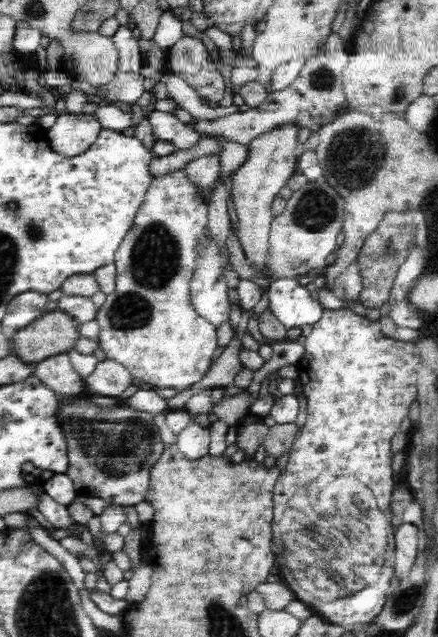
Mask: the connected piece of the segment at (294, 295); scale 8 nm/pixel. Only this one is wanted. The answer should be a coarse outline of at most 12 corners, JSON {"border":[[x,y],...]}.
{"border":[[294,278],[270,283],[269,307],[287,329],[314,325],[320,302]]}

